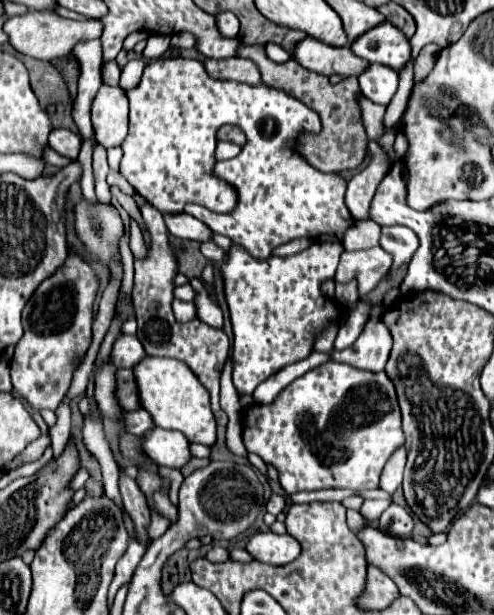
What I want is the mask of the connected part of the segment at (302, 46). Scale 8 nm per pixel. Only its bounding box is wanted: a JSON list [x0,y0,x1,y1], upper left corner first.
[290,37,368,77]

